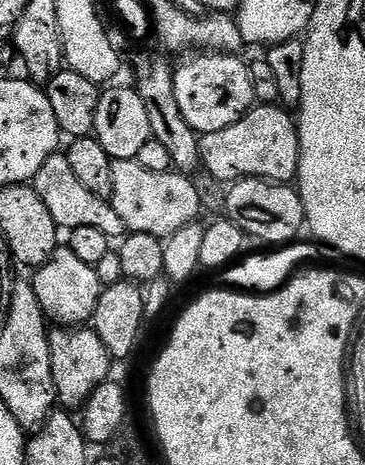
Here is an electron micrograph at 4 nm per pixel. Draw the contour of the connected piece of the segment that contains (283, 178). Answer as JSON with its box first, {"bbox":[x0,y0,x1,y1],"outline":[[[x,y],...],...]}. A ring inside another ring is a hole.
{"bbox":[200,104,300,184],"outline":[[[256,104],[242,120],[222,128],[222,132],[210,132],[200,140],[200,160],[203,169],[225,184],[240,181],[242,178],[266,178],[270,182],[291,183],[296,177],[300,163],[300,131],[297,123],[283,110],[280,104]]]}

